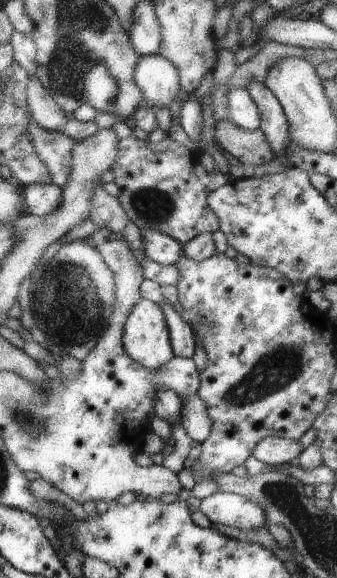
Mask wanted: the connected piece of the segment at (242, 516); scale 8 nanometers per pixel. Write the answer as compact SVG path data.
M220 491L202 499L200 510L211 524L237 529L266 527L264 509L240 495Z

